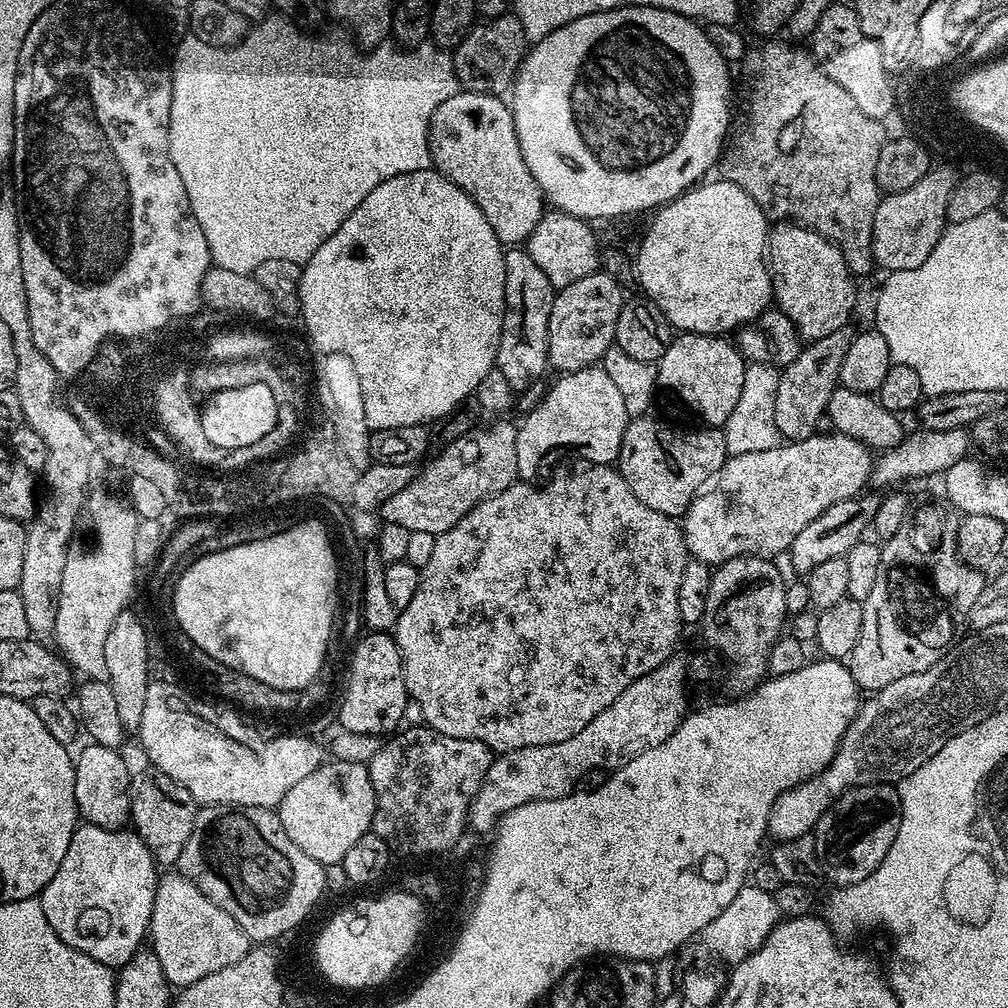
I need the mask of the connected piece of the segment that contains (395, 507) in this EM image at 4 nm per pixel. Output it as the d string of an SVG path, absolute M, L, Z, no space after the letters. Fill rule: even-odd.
M496 418L491 422L493 424L481 423L462 434L458 442L443 445L437 451L440 453L436 457L433 455L413 475L412 481L402 486L398 494L394 494L394 498L386 498L384 505L378 509L378 516L381 516L379 519L385 524L406 526L406 530L411 532L440 536L450 530L450 526L454 526L471 508L478 506L478 502L517 483L517 425L511 424L508 418Z

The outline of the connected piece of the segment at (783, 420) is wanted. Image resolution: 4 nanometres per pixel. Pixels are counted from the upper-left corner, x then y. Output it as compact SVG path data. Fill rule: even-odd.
M845 326L834 330L834 334L826 334L826 338L805 343L798 358L780 372L778 394L774 394L774 426L778 426L785 441L804 440L817 431L816 423L825 419L830 394L838 387L842 358L846 358L846 350L850 350L854 335L850 329Z

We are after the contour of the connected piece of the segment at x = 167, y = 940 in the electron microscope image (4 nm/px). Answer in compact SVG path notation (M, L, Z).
M168 870L156 881L152 922L150 925L150 950L156 955L158 966L168 980L169 985L177 989L198 982L198 978L206 978L206 974L214 974L214 970L222 970L248 952L250 941L248 936L202 890L179 871Z

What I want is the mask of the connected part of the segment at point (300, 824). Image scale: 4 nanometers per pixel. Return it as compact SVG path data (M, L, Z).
M329 759L327 762L320 764L302 782L297 782L286 790L286 798L278 806L278 815L290 842L302 850L302 854L310 854L319 864L339 864L346 858L346 850L358 842L370 831L372 819L376 813L376 795L374 786L370 782L367 764L358 762L342 762L341 760Z

